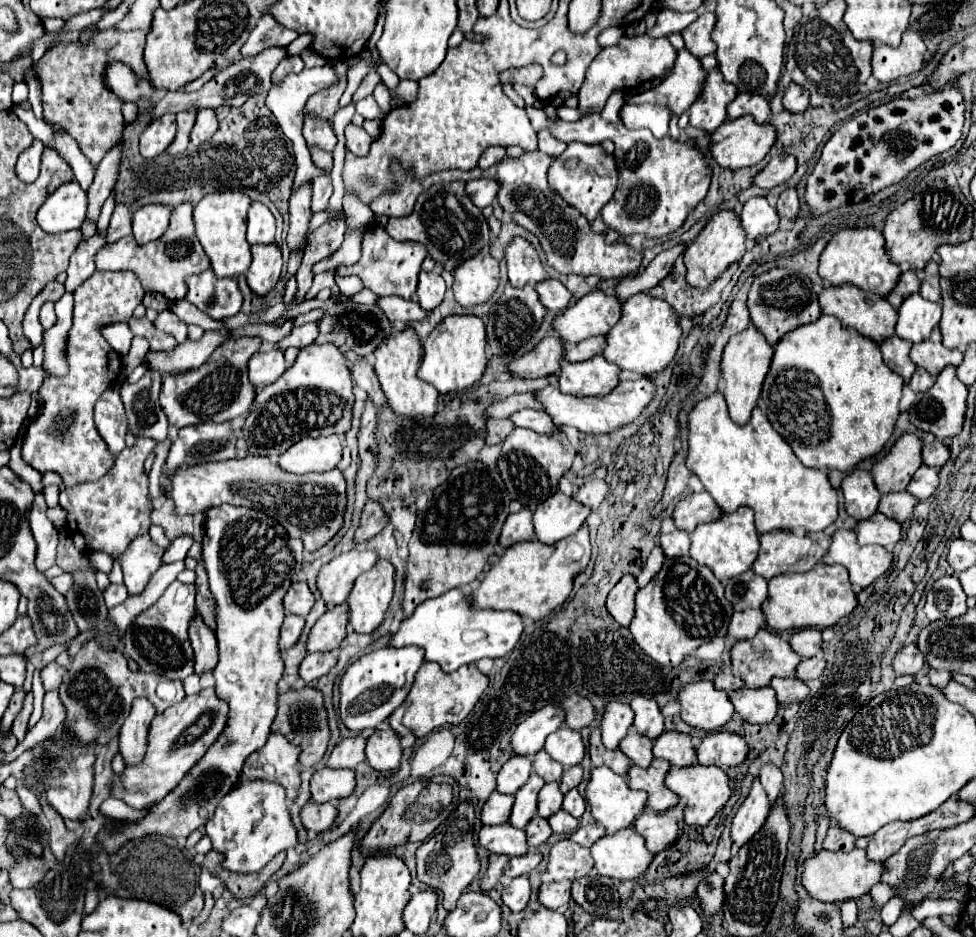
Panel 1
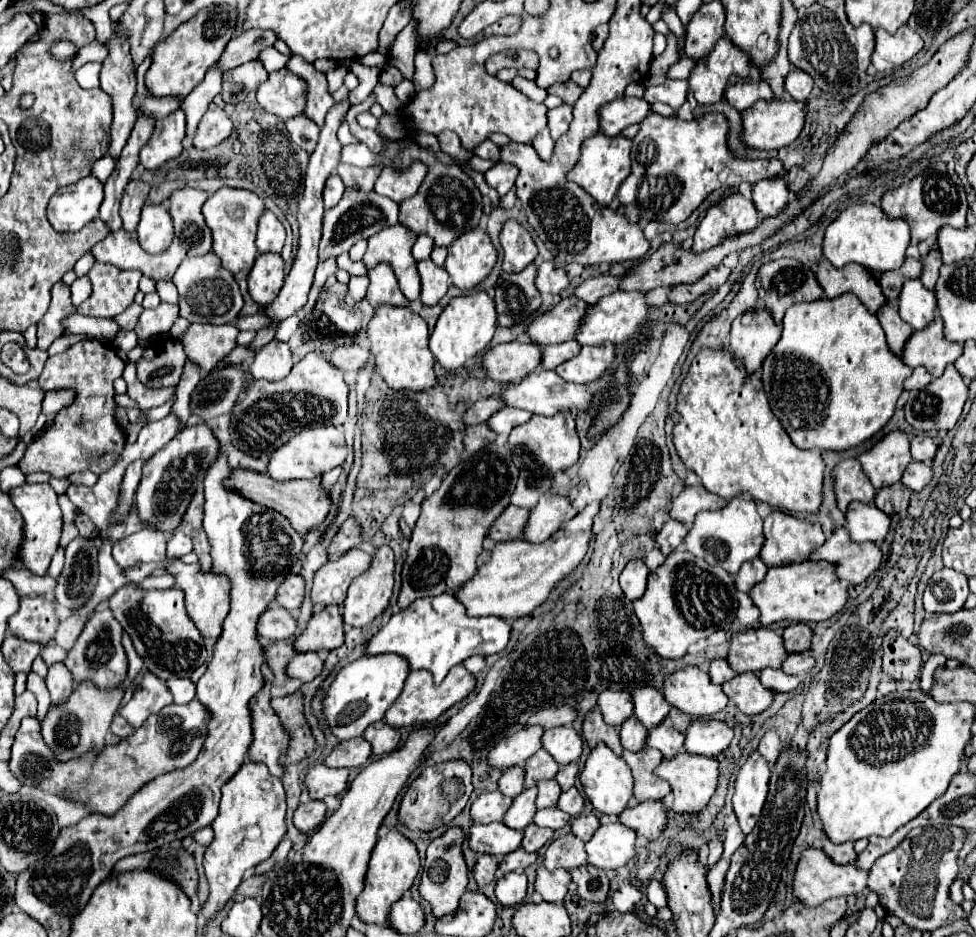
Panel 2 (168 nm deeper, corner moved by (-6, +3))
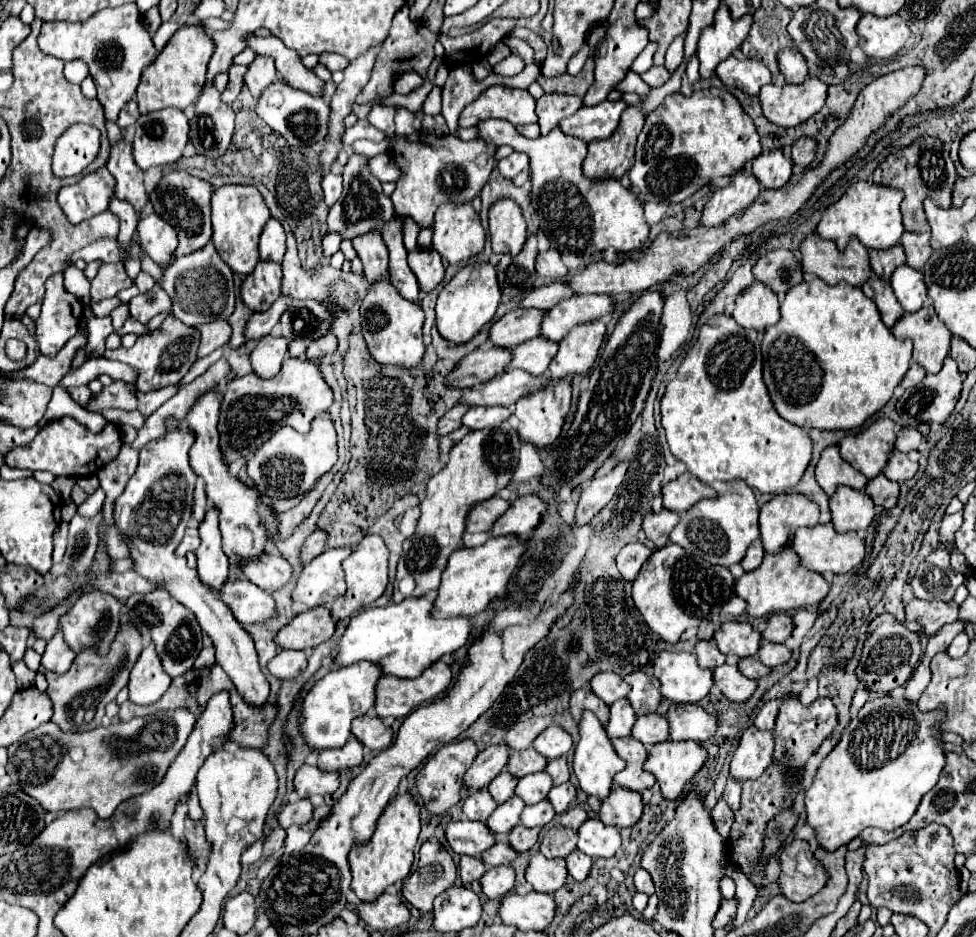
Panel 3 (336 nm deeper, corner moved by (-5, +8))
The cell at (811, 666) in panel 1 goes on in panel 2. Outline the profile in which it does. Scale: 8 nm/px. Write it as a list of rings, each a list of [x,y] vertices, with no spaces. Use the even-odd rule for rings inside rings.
[[[791,653],[785,657],[781,671],[785,671],[787,675],[805,675],[809,669],[813,669],[815,659],[809,653]]]

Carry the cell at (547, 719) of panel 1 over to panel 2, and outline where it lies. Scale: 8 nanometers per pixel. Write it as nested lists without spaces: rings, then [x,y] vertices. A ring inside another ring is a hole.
[[[525,727],[519,733],[505,737],[499,741],[491,753],[487,753],[487,765],[495,769],[507,769],[507,767],[523,767],[527,757],[531,757],[541,747],[541,727]]]

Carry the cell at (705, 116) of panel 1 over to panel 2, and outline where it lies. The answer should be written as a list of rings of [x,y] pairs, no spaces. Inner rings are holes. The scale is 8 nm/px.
[[[721,37],[713,51],[707,57],[699,59],[699,65],[695,65],[689,77],[689,85],[695,93],[697,103],[711,105],[723,97],[723,89],[731,75],[747,77],[749,71],[751,57],[747,57],[743,49],[735,49],[727,37]]]

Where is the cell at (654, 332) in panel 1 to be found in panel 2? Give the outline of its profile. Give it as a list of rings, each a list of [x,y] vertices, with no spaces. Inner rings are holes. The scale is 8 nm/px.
[[[615,291],[609,297],[601,297],[595,305],[591,305],[591,309],[585,311],[583,323],[579,325],[579,333],[575,335],[575,339],[579,341],[579,345],[601,345],[605,341],[611,341],[617,345],[617,343],[625,343],[629,339],[645,341],[645,339],[649,339],[647,313],[649,313],[649,305],[647,305],[643,293]]]

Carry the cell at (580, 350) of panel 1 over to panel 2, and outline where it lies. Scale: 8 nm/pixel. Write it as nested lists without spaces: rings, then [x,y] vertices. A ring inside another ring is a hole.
[[[575,339],[567,341],[567,343],[559,343],[559,345],[547,345],[543,347],[543,355],[541,355],[541,369],[555,369],[557,365],[561,365],[561,361],[571,359],[573,355],[579,353],[579,343]]]

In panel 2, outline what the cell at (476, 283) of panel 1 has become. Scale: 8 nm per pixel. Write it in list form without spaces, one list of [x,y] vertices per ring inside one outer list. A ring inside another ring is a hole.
[[[471,229],[459,235],[445,259],[445,269],[451,275],[453,285],[463,291],[475,289],[497,263],[497,251],[485,231]]]

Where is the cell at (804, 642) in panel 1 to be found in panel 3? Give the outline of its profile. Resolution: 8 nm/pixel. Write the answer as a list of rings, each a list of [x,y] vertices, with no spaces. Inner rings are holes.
[[[774,614],[768,620],[768,628],[764,630],[762,638],[768,642],[776,642],[776,644],[784,644],[786,638],[792,636],[794,624],[792,624],[792,616],[790,614]]]

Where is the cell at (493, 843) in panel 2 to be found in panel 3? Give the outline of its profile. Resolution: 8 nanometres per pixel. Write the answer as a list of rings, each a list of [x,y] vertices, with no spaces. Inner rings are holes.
[[[458,820],[448,824],[446,840],[456,854],[480,856],[480,852],[486,852],[488,848],[494,846],[496,838],[494,832],[484,822]]]

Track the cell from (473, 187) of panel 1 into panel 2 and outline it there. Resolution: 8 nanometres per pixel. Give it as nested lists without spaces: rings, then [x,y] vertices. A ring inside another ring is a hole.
[[[497,163],[495,167],[491,167],[485,173],[487,185],[493,187],[501,197],[515,185],[515,177],[519,175],[519,169],[515,169],[515,165],[507,165],[507,163]]]

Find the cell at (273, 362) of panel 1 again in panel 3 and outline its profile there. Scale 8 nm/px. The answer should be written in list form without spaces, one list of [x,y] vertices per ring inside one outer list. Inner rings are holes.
[[[268,334],[256,342],[254,350],[250,352],[250,362],[260,378],[274,378],[280,372],[286,356],[288,340],[284,340],[284,336]]]

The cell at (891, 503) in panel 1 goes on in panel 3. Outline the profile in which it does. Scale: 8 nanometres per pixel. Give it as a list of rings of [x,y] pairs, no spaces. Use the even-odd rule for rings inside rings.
[[[884,474],[876,476],[874,480],[868,482],[866,486],[866,494],[874,500],[874,504],[882,510],[892,510],[898,504],[898,496],[900,496],[900,484],[888,480]]]

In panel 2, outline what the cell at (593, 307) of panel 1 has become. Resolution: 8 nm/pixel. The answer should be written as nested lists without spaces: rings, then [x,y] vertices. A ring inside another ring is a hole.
[[[567,297],[559,301],[553,309],[535,317],[525,333],[531,343],[541,345],[541,347],[551,345],[551,343],[569,341],[575,337],[579,323],[583,319],[583,311],[587,307],[589,305],[583,301],[575,297]]]

